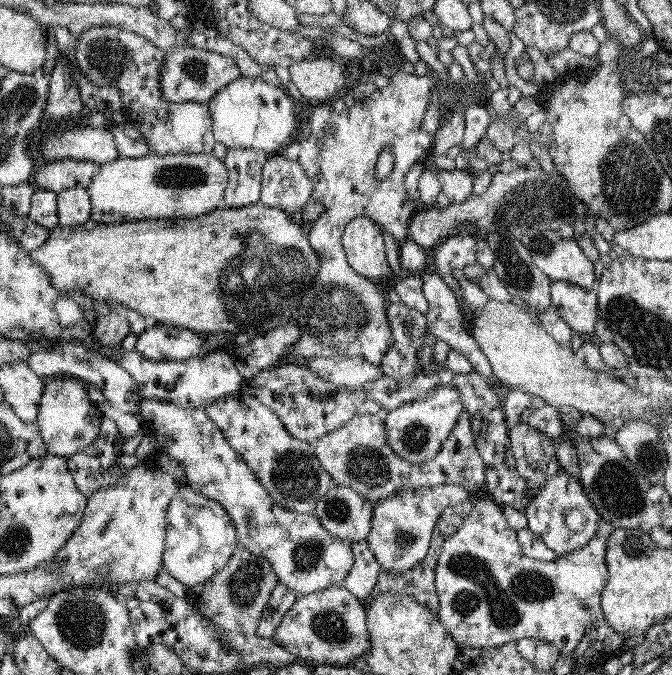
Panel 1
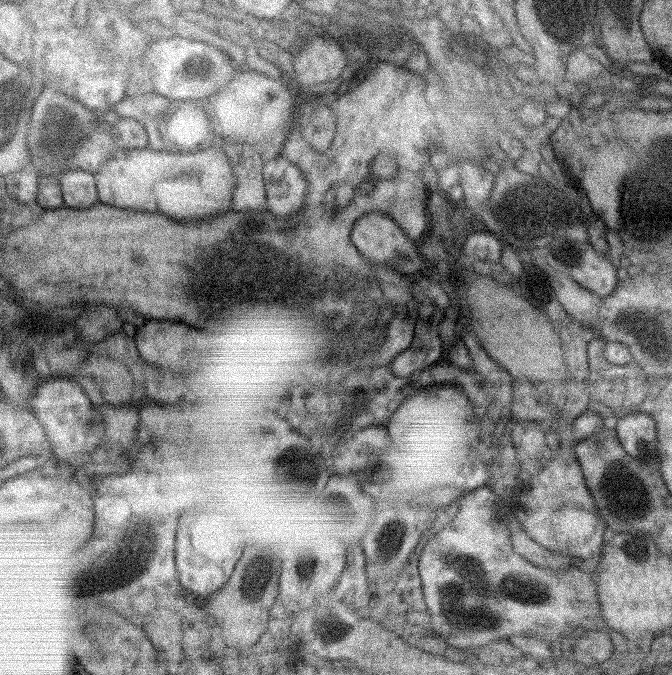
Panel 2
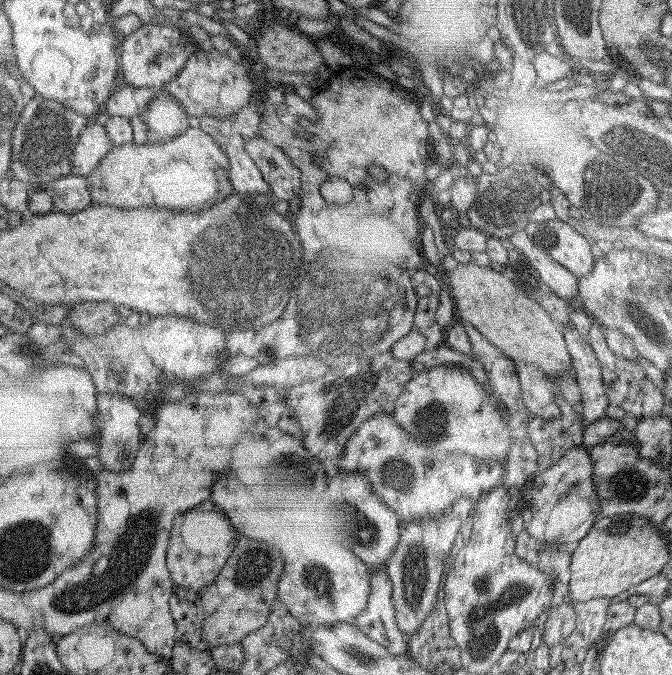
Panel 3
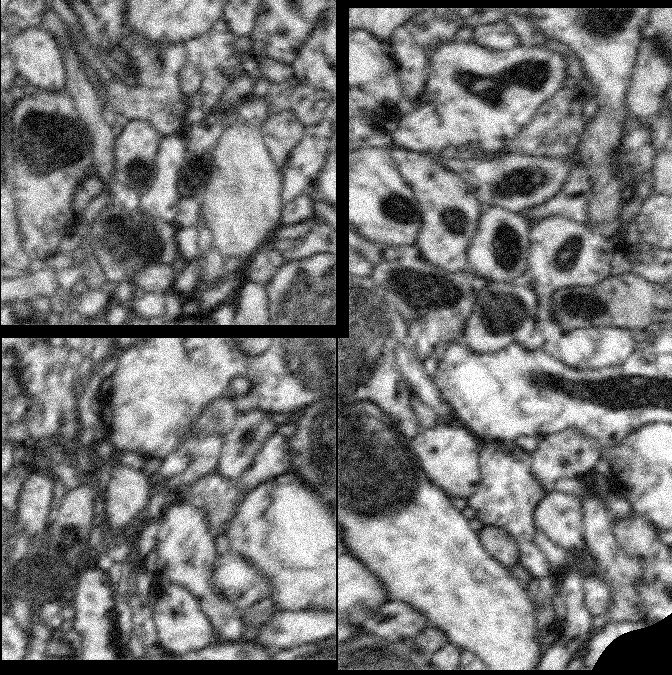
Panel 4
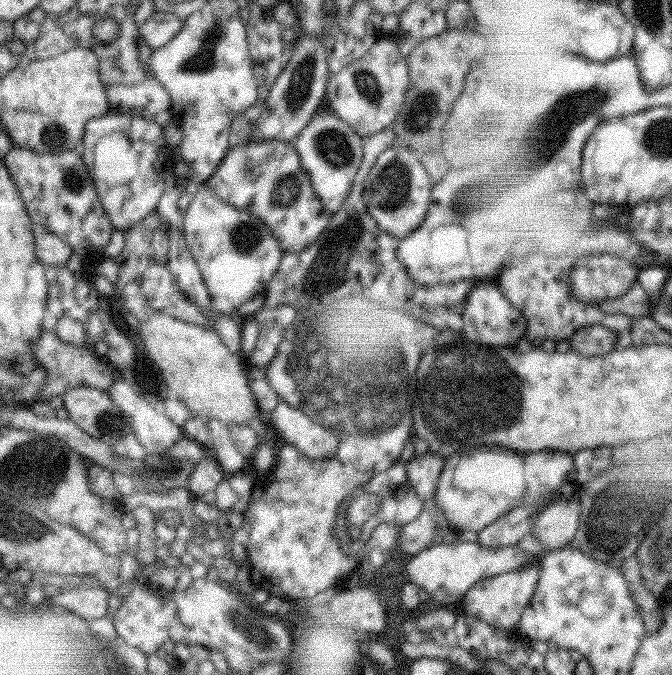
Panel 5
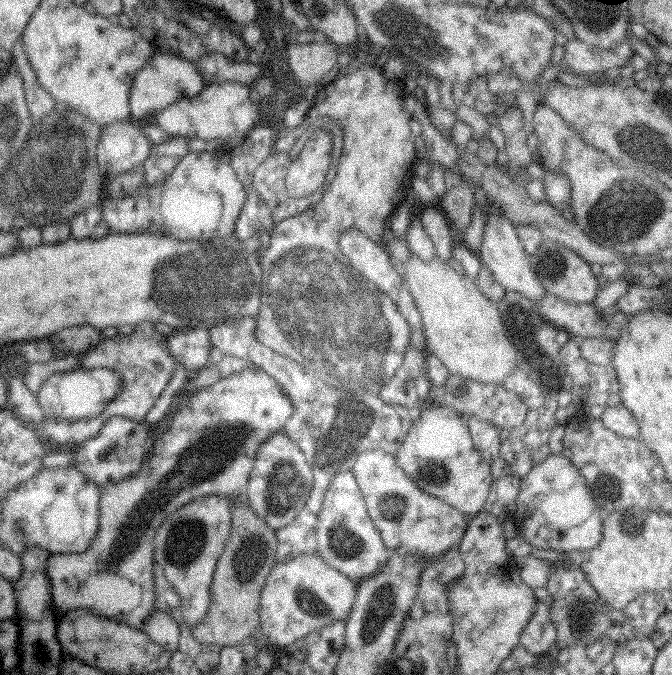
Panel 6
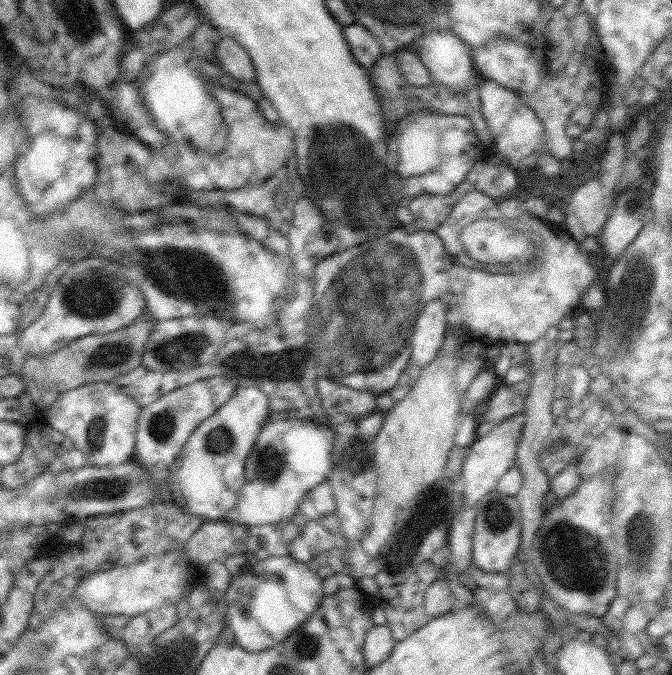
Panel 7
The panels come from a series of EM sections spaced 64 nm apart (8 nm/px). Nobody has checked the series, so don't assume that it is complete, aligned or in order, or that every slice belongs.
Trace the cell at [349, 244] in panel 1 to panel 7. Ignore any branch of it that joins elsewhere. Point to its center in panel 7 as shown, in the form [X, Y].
[429, 328]

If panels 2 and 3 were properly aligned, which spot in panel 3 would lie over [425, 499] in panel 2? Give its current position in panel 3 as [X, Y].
[446, 506]

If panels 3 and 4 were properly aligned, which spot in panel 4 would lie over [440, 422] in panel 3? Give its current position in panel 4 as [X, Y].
[395, 206]

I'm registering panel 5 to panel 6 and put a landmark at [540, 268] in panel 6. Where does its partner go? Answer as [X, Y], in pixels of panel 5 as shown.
[121, 419]

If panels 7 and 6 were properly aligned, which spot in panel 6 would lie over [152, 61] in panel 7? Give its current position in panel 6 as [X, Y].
[39, 400]

